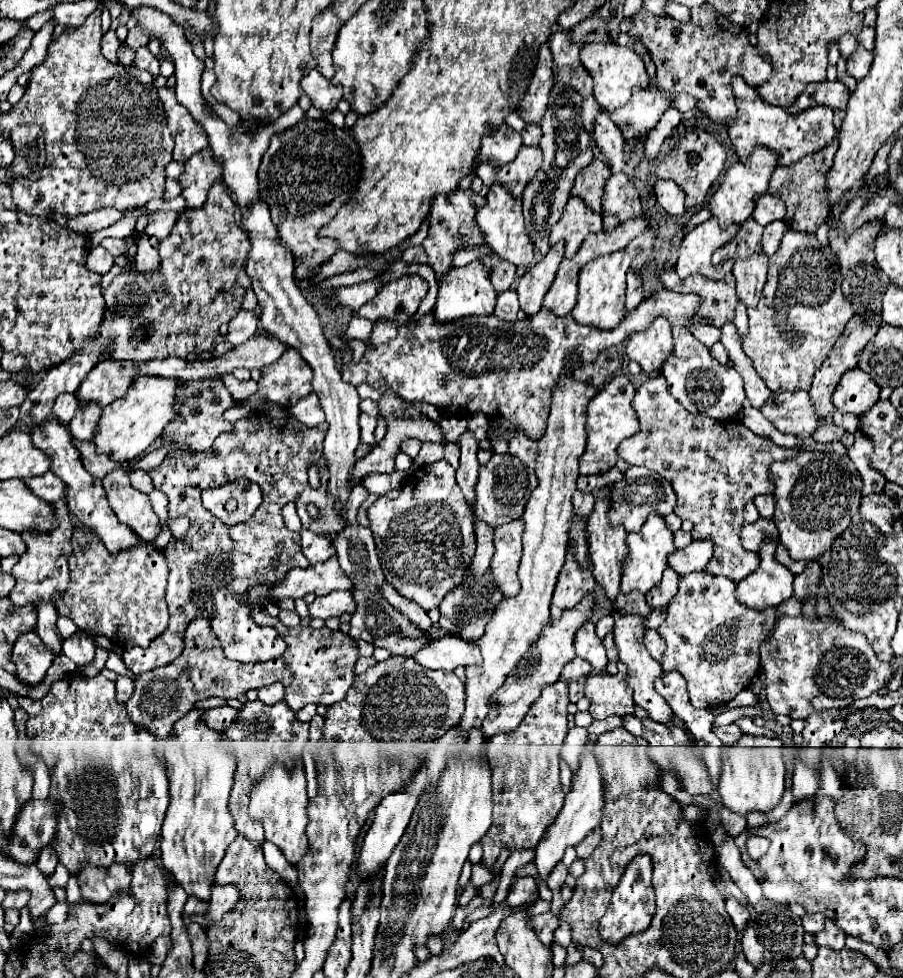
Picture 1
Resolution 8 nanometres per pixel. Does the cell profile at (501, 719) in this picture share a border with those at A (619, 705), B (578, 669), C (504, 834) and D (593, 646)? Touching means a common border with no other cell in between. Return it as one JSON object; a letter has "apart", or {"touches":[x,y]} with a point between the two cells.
{"A":"apart","B":{"touches":[565,664]},"C":{"touches":[537,698]},"D":{"touches":[574,637]}}

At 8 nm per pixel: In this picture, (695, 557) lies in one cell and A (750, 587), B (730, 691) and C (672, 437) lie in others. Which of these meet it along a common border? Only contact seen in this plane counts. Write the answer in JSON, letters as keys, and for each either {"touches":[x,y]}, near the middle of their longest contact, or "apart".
{"A":"apart","B":{"touches":[691,572]},"C":{"touches":[712,549]}}

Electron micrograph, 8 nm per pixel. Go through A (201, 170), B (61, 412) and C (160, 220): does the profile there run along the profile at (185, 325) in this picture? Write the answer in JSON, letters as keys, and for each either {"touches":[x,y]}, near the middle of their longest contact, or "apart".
{"A":{"touches":[207,195]},"B":{"touches":[57,397]},"C":{"touches":[171,230]}}

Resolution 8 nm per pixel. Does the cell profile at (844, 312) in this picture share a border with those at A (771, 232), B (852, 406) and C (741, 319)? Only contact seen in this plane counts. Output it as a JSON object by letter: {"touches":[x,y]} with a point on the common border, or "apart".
{"A":{"touches":[779,244]},"B":"apart","C":{"touches":[748,325]}}

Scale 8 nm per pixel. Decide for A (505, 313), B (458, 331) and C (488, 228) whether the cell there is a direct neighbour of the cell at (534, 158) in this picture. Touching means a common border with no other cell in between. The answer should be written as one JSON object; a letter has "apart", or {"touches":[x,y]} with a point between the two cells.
{"A":"apart","B":"apart","C":{"touches":[507,189]}}

